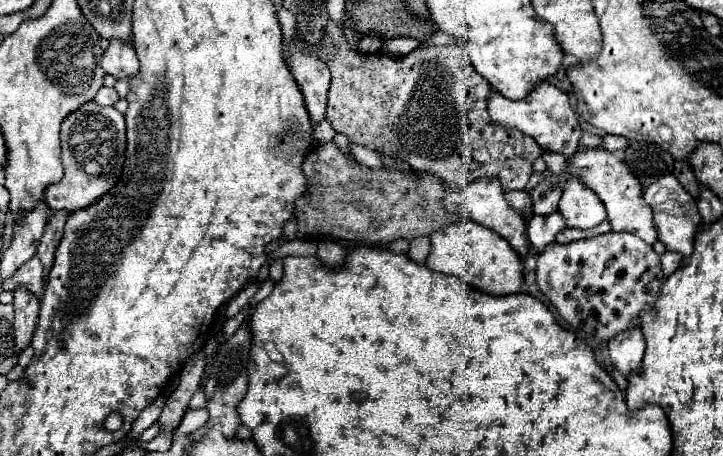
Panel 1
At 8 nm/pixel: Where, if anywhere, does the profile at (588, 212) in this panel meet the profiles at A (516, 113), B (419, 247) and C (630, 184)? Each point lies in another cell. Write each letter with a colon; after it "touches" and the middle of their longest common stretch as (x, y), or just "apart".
A: apart
B: apart
C: touches (592, 191)

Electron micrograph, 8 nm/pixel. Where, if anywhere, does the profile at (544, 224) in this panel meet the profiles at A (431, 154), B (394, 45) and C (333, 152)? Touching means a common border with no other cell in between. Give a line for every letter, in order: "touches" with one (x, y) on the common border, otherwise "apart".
A: apart
B: apart
C: touches (526, 237)

